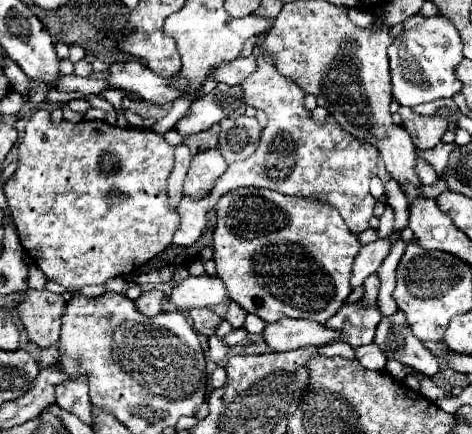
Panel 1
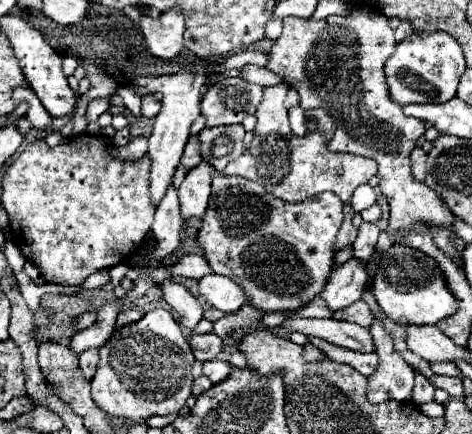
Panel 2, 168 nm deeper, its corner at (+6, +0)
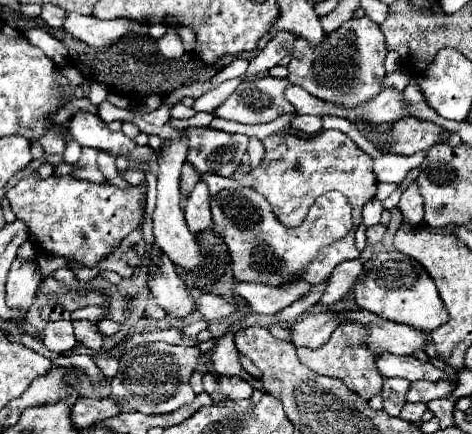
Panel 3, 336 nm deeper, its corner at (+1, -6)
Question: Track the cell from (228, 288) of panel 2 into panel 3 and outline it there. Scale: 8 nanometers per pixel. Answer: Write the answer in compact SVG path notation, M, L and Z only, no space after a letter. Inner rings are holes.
M295 281L283 287L269 287L269 285L253 285L253 283L235 283L233 293L241 297L253 313L259 315L273 315L283 307L291 305L299 297L307 295L311 285L307 281Z

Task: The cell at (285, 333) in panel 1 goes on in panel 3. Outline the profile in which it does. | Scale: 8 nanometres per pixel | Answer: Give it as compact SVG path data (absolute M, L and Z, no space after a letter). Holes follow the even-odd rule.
M385 351L383 353L375 353L375 367L379 369L379 373L383 377L403 377L403 379L409 379L409 381L449 379L433 363L421 363L413 355L399 357L399 355L387 355Z

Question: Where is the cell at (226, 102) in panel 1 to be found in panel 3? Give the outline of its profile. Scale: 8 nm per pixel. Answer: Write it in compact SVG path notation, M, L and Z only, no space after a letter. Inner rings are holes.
M263 77L257 81L243 81L221 105L215 109L215 117L237 121L243 125L259 125L277 119L283 113L295 113L295 107L283 97L283 89L287 87L287 79L271 79Z

